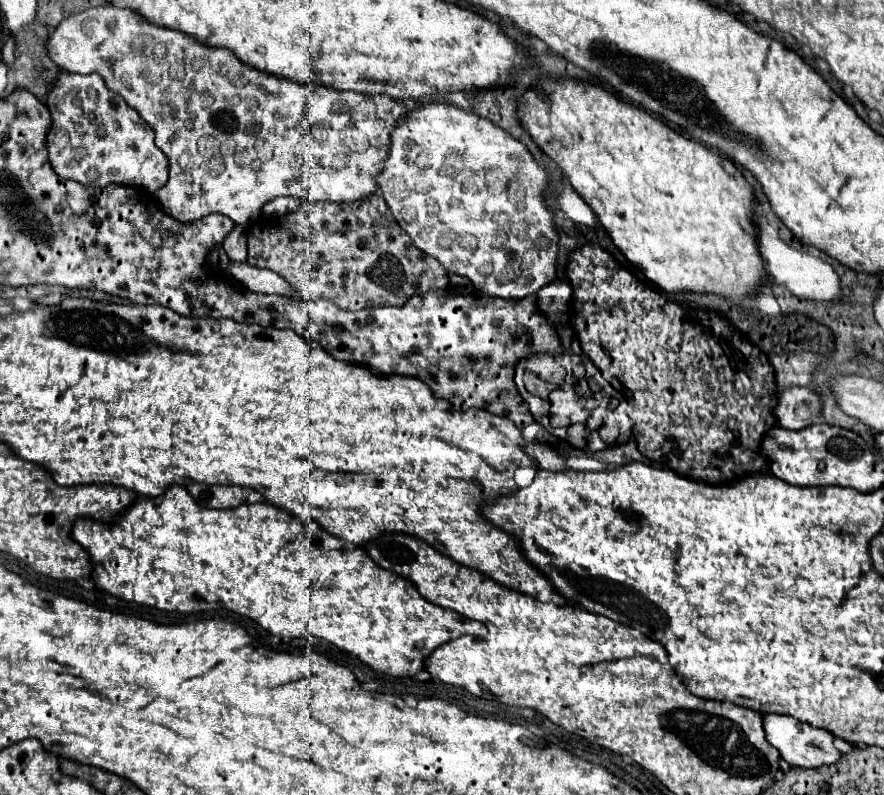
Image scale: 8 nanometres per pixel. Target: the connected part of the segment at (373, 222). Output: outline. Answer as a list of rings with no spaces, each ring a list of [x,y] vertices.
[[[380,192],[374,194],[372,198],[364,200],[364,202],[352,202],[352,204],[302,202],[296,212],[290,212],[290,214],[284,214],[284,216],[262,216],[262,218],[254,220],[250,224],[250,230],[248,230],[248,264],[278,272],[284,280],[288,280],[288,284],[292,284],[292,288],[296,288],[296,294],[302,300],[320,300],[320,298],[324,298],[324,300],[330,300],[330,302],[334,302],[336,306],[340,306],[344,310],[364,310],[364,308],[378,308],[378,306],[402,306],[414,294],[444,290],[448,286],[448,272],[432,256],[424,256],[424,252],[420,252],[412,244],[412,240],[408,240],[408,236],[404,236],[404,230],[396,224],[396,218],[392,216],[392,212],[388,212],[388,204],[384,204],[384,198],[380,196]]]

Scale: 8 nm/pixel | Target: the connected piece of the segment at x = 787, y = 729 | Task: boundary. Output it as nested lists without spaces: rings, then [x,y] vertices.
[[[764,714],[764,730],[768,742],[780,750],[782,758],[796,766],[796,768],[820,768],[836,764],[842,758],[842,752],[834,746],[834,736],[828,730],[812,728],[810,724],[804,724],[792,716],[784,714]]]

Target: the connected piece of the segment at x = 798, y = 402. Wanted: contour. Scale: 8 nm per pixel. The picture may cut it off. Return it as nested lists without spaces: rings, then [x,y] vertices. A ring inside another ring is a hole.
[[[788,388],[788,390],[780,390],[778,398],[780,398],[780,402],[778,402],[774,414],[776,414],[778,424],[782,428],[804,430],[804,428],[820,422],[820,418],[822,418],[822,398],[816,392],[812,392],[808,388]]]

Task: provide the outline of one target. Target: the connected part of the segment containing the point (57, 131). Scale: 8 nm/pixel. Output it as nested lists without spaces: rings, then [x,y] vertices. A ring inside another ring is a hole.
[[[62,72],[58,82],[48,94],[48,110],[52,114],[52,132],[48,132],[46,144],[50,152],[50,164],[56,174],[76,180],[86,186],[108,186],[112,182],[136,186],[146,192],[156,192],[168,180],[168,158],[154,144],[154,130],[134,112],[116,92],[108,90],[98,74],[66,74]]]

